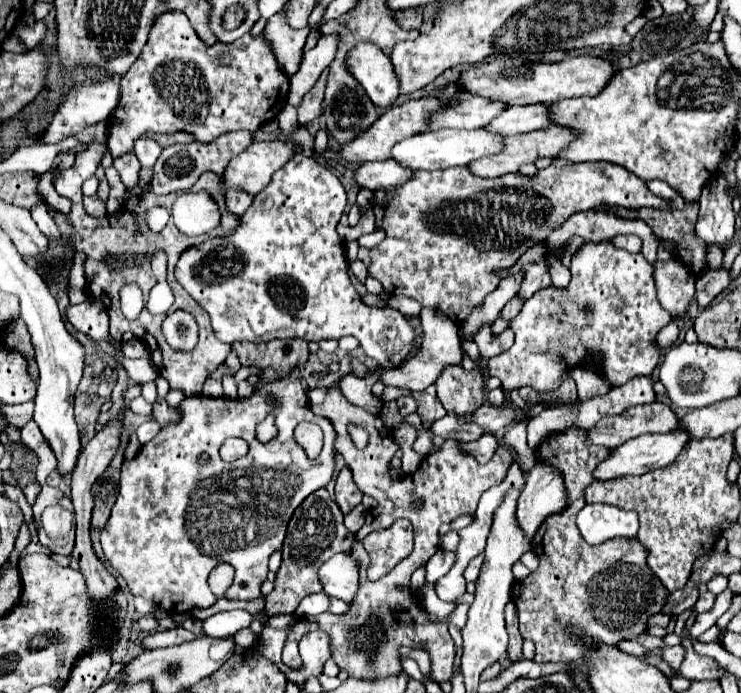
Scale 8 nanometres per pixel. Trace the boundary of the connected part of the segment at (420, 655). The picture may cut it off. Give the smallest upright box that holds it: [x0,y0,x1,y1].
[399,647,431,676]

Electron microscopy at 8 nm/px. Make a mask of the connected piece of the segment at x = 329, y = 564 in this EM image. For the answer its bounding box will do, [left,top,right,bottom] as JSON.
[319,553,359,603]

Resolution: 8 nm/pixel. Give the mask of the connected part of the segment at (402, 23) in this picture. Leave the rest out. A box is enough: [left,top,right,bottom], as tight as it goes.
[395,7,423,31]

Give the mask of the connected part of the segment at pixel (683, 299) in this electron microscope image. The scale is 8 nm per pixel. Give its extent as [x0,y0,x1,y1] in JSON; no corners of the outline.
[653,261,695,317]

